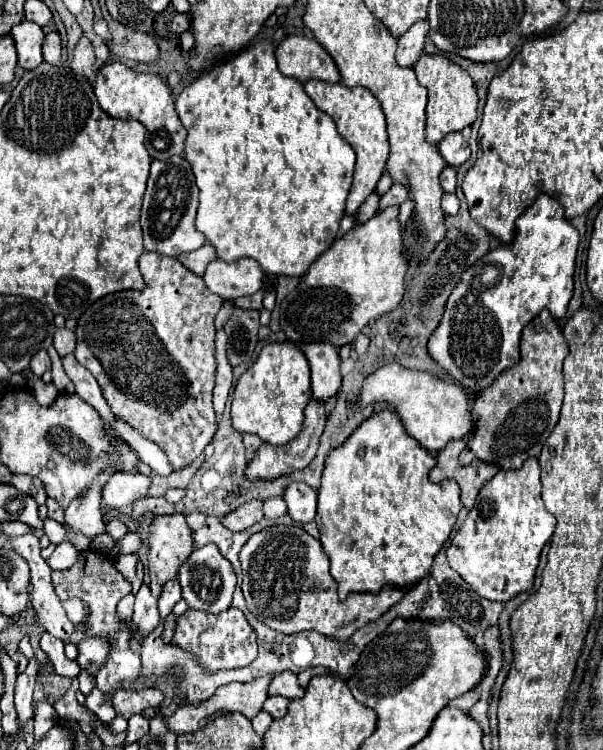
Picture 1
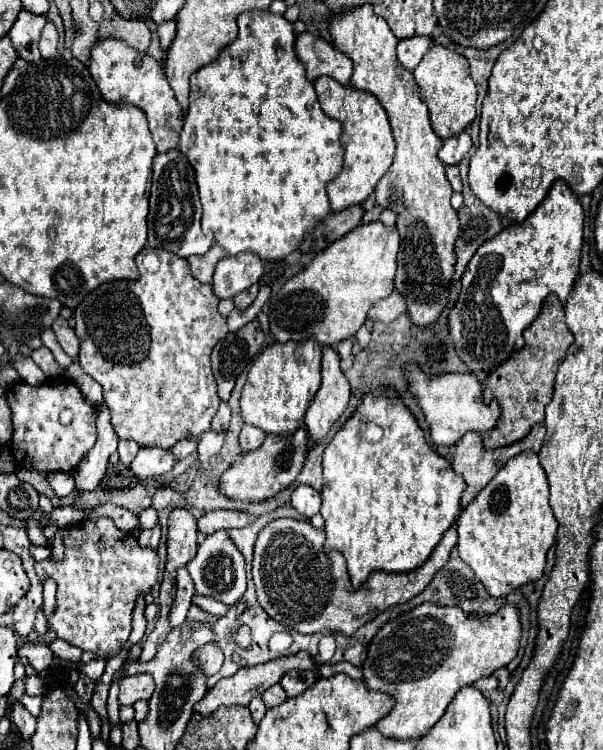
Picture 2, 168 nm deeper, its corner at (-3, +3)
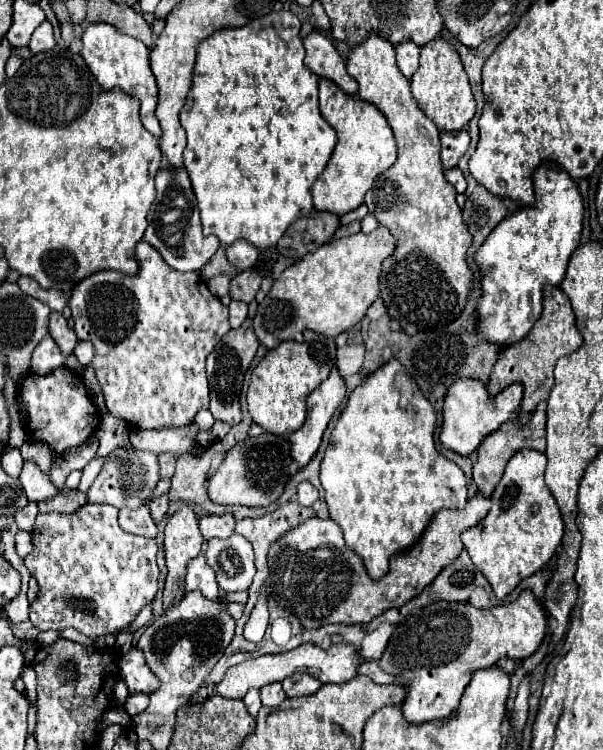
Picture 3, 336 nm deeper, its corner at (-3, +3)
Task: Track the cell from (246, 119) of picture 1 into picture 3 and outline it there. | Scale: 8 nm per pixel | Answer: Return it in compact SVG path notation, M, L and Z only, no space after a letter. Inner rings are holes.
M289 10L271 12L267 16L271 18L271 28L267 28L267 24L265 24L265 28L259 28L257 22L251 22L251 24L241 26L241 28L219 30L213 36L209 36L207 40L203 40L203 44L199 44L197 60L193 66L191 90L189 90L185 106L181 110L181 126L187 132L187 146L183 150L183 164L187 168L187 174L191 178L191 186L193 186L195 198L197 198L203 232L215 234L221 240L221 244L225 244L225 246L243 238L243 240L249 240L259 250L275 246L277 240L283 236L283 232L289 228L289 224L293 224L299 216L305 216L313 210L311 186L313 186L315 178L323 172L323 168L327 166L327 160L333 152L333 146L337 144L335 130L323 120L323 116L319 112L319 104L317 104L317 80L319 78L313 72L309 72L309 68L305 68L305 64L303 64L305 48L303 48L301 36L299 36L301 20Z

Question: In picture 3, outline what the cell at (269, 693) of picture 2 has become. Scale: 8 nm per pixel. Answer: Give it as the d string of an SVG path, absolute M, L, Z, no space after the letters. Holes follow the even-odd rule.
M273 682L273 684L267 684L265 688L261 688L261 702L263 702L263 706L277 708L285 698L287 696L283 692L281 682Z

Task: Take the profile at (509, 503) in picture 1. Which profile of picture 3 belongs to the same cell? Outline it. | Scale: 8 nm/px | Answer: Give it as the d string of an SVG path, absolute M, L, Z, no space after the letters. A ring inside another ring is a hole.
M531 448L519 450L509 460L503 478L493 492L489 514L477 526L461 534L465 550L473 564L485 574L497 598L505 598L523 578L539 572L561 544L563 518L551 490L543 482L545 466L545 454Z

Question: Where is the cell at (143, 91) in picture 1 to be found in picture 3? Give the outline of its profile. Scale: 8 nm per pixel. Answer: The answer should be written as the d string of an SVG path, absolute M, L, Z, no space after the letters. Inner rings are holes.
M99 22L99 24L91 24L83 30L81 34L81 56L85 60L85 64L89 66L89 70L93 72L93 76L97 78L97 82L105 88L105 90L111 90L111 88L121 88L123 92L139 98L141 102L141 122L143 126L159 138L159 120L155 118L155 106L157 106L157 82L155 82L155 76L151 72L151 66L149 66L149 48L137 40L137 38L131 38L119 30L115 30L111 24L105 24L105 22Z

